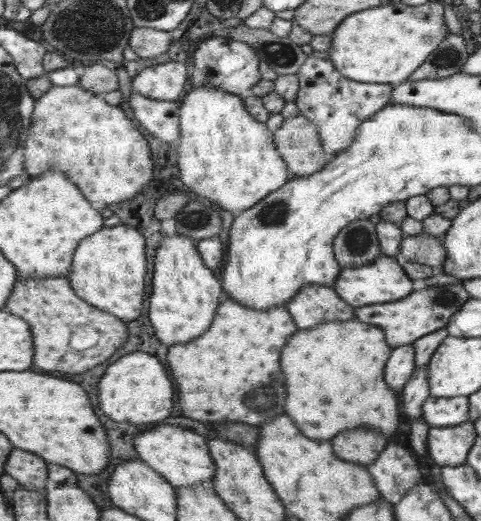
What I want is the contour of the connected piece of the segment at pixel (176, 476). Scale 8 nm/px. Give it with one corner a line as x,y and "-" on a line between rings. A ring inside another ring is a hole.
159,424
145,427
135,438
141,459
153,469
166,476
177,488
195,483
204,483
216,478
216,466
205,437
179,425

